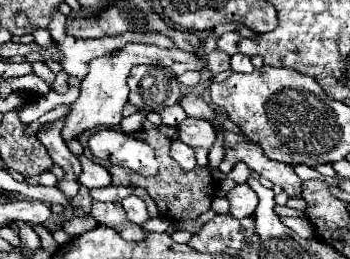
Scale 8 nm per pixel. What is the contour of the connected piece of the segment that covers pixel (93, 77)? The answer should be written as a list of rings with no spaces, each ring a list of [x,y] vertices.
[[[127,43],[125,49],[121,49],[113,55],[93,59],[89,63],[89,75],[83,79],[83,83],[79,87],[81,95],[71,105],[71,111],[65,117],[65,125],[63,125],[63,131],[61,131],[63,141],[77,139],[81,133],[91,131],[91,129],[101,127],[101,125],[103,127],[119,127],[119,123],[123,119],[121,111],[123,111],[123,107],[127,103],[127,95],[129,95],[127,75],[131,71],[131,67],[135,67],[139,63],[171,67],[171,71],[175,75],[183,75],[185,71],[205,69],[205,61],[197,53],[185,53],[185,51],[179,51],[179,49],[159,49],[157,45],[143,45],[143,43]]]

